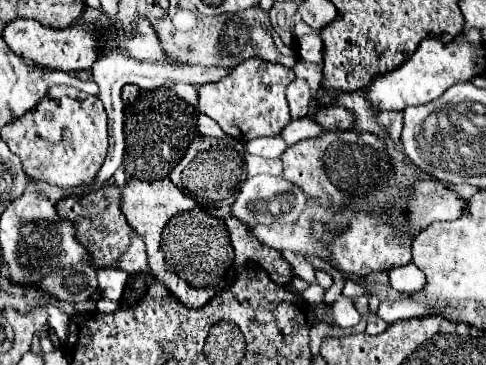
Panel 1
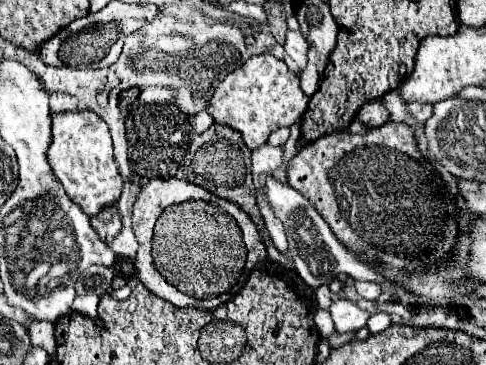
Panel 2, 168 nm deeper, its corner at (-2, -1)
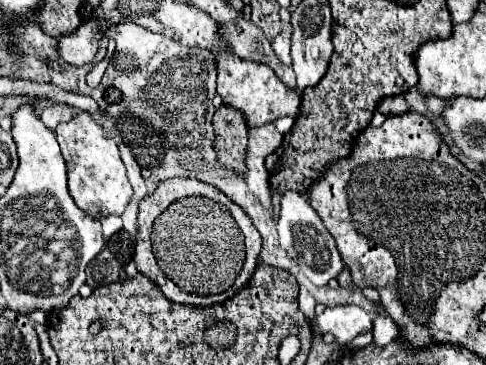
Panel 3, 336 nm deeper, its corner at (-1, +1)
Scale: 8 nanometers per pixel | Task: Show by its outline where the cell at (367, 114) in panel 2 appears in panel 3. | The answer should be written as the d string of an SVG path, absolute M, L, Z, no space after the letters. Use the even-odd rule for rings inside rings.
M395 95L395 97L385 97L379 105L377 105L377 111L385 117L389 115L399 115L399 113L407 113L409 111L409 105L405 105L405 99L401 95Z

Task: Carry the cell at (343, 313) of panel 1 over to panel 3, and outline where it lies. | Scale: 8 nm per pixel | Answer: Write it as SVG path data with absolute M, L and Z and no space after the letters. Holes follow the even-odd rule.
M357 305L327 307L321 315L315 317L313 323L319 327L321 333L333 333L333 337L341 345L349 345L353 337L373 327L373 321L367 315L367 311L363 311Z

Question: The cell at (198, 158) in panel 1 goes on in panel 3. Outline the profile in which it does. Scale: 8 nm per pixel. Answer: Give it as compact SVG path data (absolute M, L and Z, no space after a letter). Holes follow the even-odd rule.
M221 105L213 115L213 149L217 153L217 163L225 169L241 173L245 177L245 157L247 157L247 125L241 111Z

